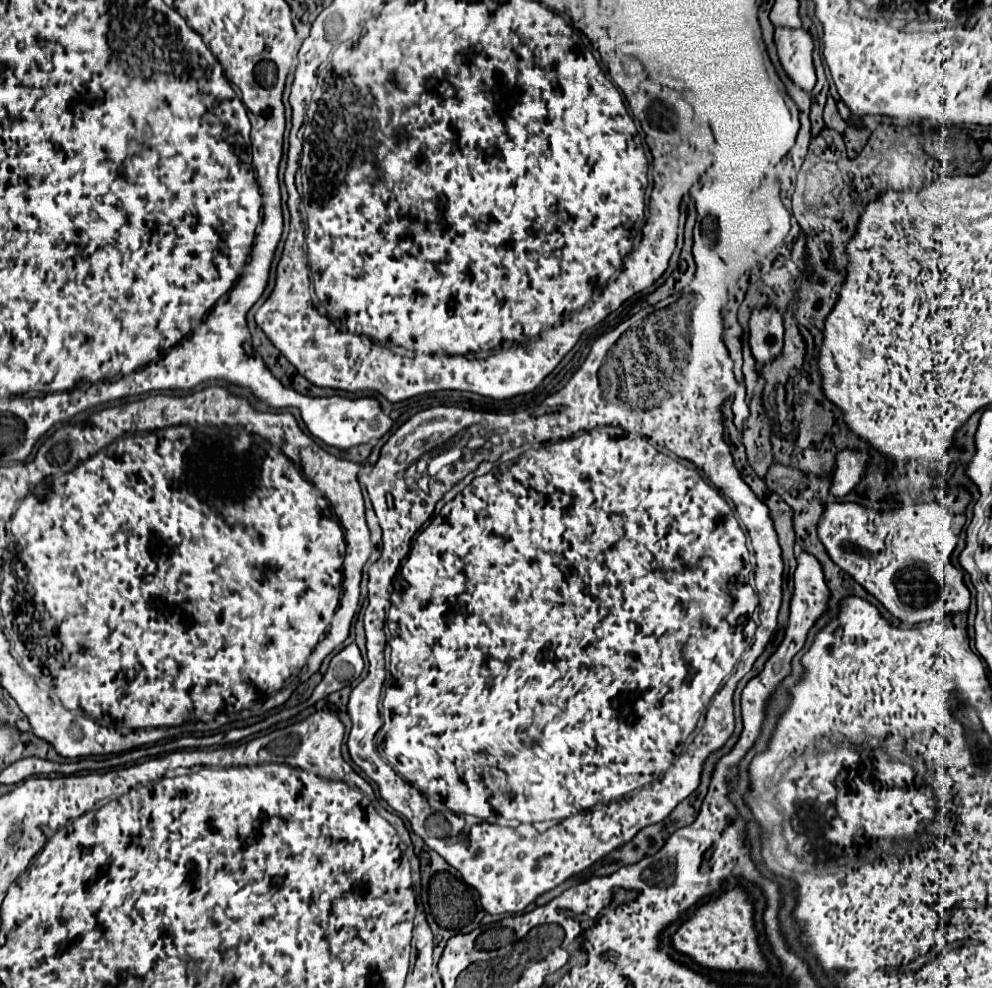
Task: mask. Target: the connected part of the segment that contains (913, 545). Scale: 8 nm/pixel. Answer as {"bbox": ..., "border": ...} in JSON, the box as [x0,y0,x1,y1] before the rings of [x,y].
{"bbox":[819,503,971,625],"border":[[[825,503],[819,521],[819,539],[823,541],[835,565],[847,571],[865,591],[869,591],[893,617],[905,625],[917,625],[945,615],[967,613],[971,597],[963,583],[963,573],[953,567],[951,553],[957,545],[957,531],[945,507],[935,503],[899,507],[899,511],[879,513],[855,503]]]}

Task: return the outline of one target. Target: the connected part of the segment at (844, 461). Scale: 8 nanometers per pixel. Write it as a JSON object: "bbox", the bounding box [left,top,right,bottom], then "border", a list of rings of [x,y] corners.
{"bbox":[831,451,867,499],"border":[[[843,451],[839,453],[839,461],[837,461],[837,471],[831,483],[831,495],[835,499],[845,497],[849,493],[849,489],[861,481],[861,475],[865,471],[867,465],[867,455],[865,453],[855,453],[855,451]]]}

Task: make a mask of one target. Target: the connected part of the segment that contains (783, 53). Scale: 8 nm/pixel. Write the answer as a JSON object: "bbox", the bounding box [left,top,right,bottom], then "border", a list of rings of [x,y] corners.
{"bbox":[775,29,815,91],"border":[[[775,29],[775,45],[785,73],[805,91],[815,87],[815,67],[813,67],[813,39],[805,29]]]}

